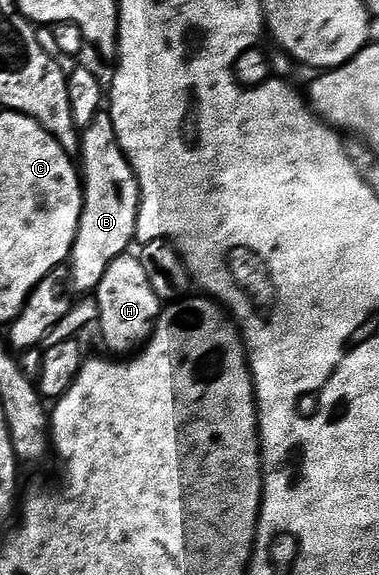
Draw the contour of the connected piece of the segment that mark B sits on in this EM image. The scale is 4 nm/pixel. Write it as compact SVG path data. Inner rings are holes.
M99 112L80 134L80 177L82 179L82 215L68 259L69 285L79 295L94 292L112 260L135 245L138 205L142 193L134 170L120 148L116 128L109 113Z

